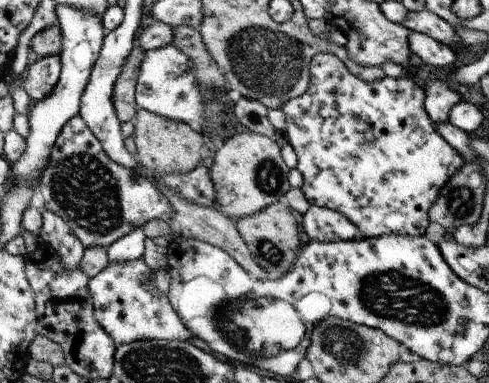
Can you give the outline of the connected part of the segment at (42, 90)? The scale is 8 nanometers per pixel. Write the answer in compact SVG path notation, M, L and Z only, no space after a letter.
M60 54L37 59L28 68L26 78L21 81L24 90L34 101L44 100L53 91L61 73Z

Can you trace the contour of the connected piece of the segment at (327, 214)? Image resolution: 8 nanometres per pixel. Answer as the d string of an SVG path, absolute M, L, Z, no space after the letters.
M311 205L302 217L303 232L310 241L327 243L363 238L358 228L338 211Z

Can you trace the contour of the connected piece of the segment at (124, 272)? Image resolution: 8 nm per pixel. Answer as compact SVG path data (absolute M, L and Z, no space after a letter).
M142 258L128 262L109 262L100 274L90 279L88 288L94 318L114 340L115 345L148 339L188 341L194 338L192 330L186 328L182 318L172 308L167 294L155 286L154 275L155 272Z

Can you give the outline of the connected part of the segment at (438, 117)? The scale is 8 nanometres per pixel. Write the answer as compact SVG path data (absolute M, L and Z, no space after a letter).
M434 78L426 80L424 84L425 109L434 124L444 124L449 122L448 114L451 108L463 102L462 96L450 88L449 82Z

